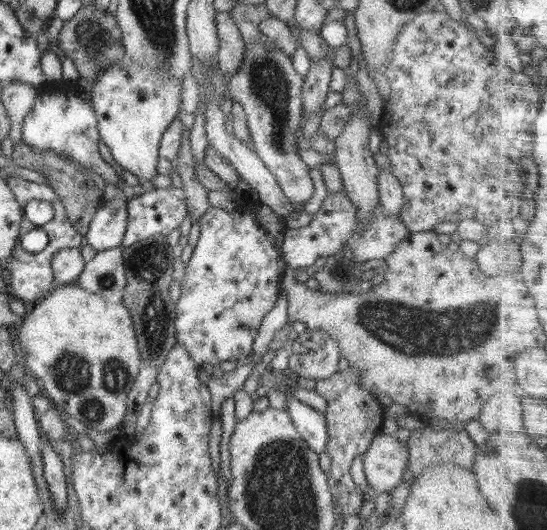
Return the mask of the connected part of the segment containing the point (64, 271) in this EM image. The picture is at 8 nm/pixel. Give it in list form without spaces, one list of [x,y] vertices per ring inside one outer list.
[[[79,248],[59,250],[51,263],[55,285],[77,284],[78,278],[84,271],[85,263]]]

